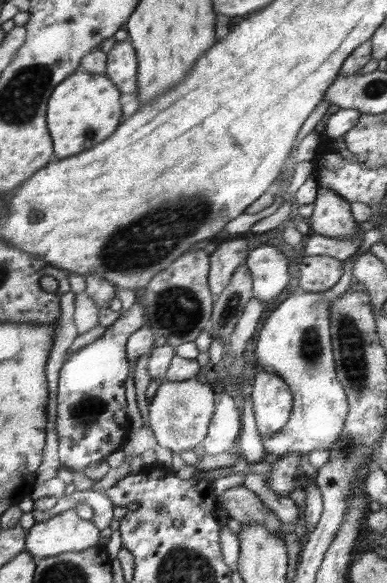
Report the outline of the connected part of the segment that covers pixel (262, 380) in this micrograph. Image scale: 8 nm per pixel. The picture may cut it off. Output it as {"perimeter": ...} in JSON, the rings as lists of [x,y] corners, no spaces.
{"perimeter":[[[263,370],[253,382],[253,412],[258,432],[263,438],[270,438],[283,430],[292,417],[295,395],[288,383],[270,370]]]}

